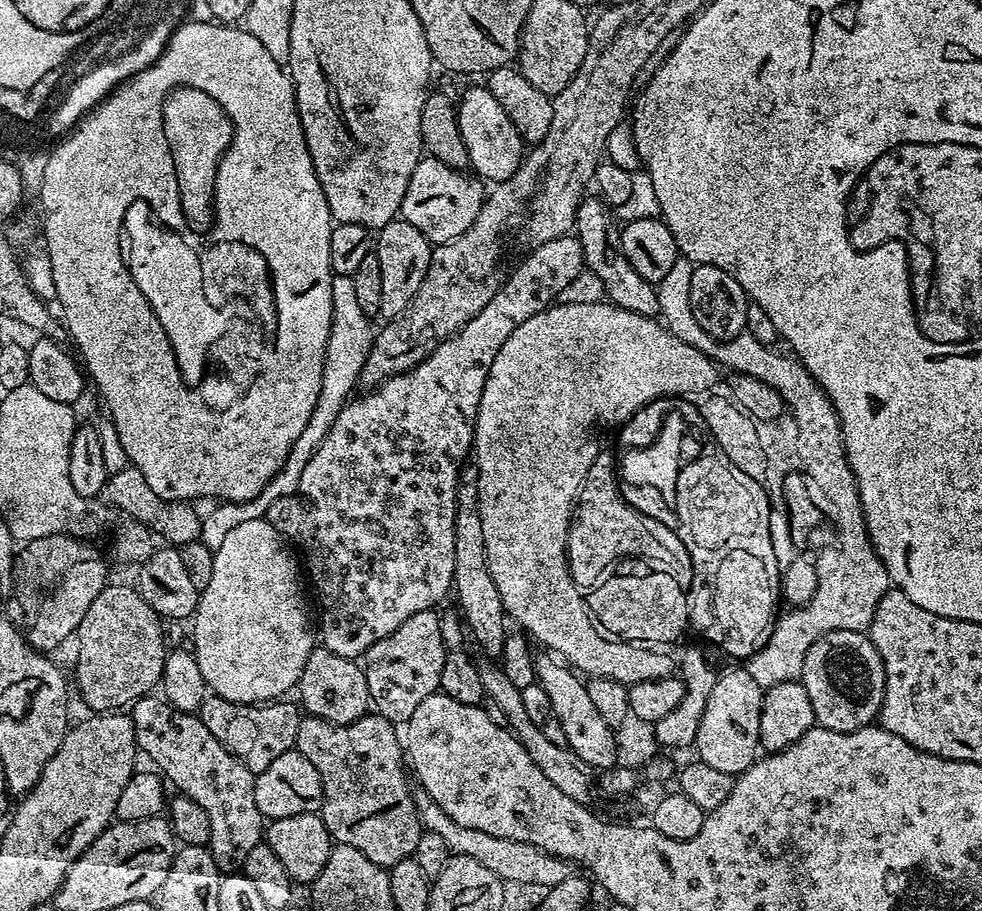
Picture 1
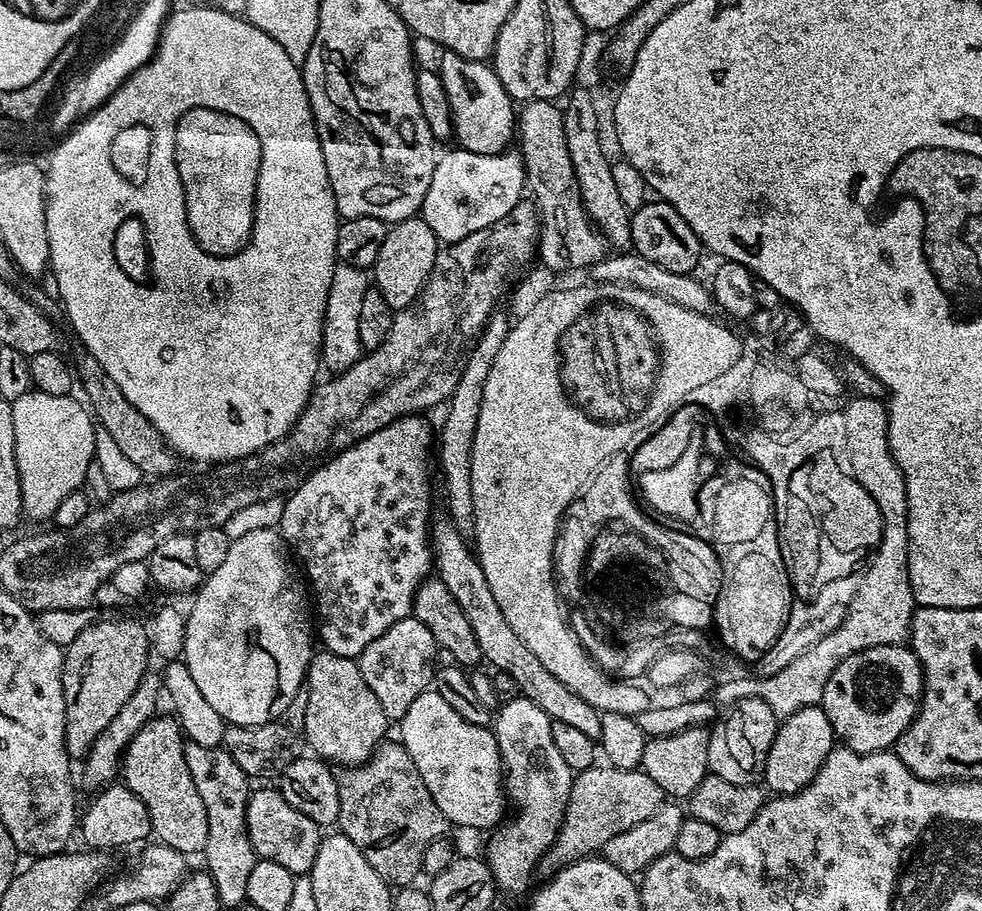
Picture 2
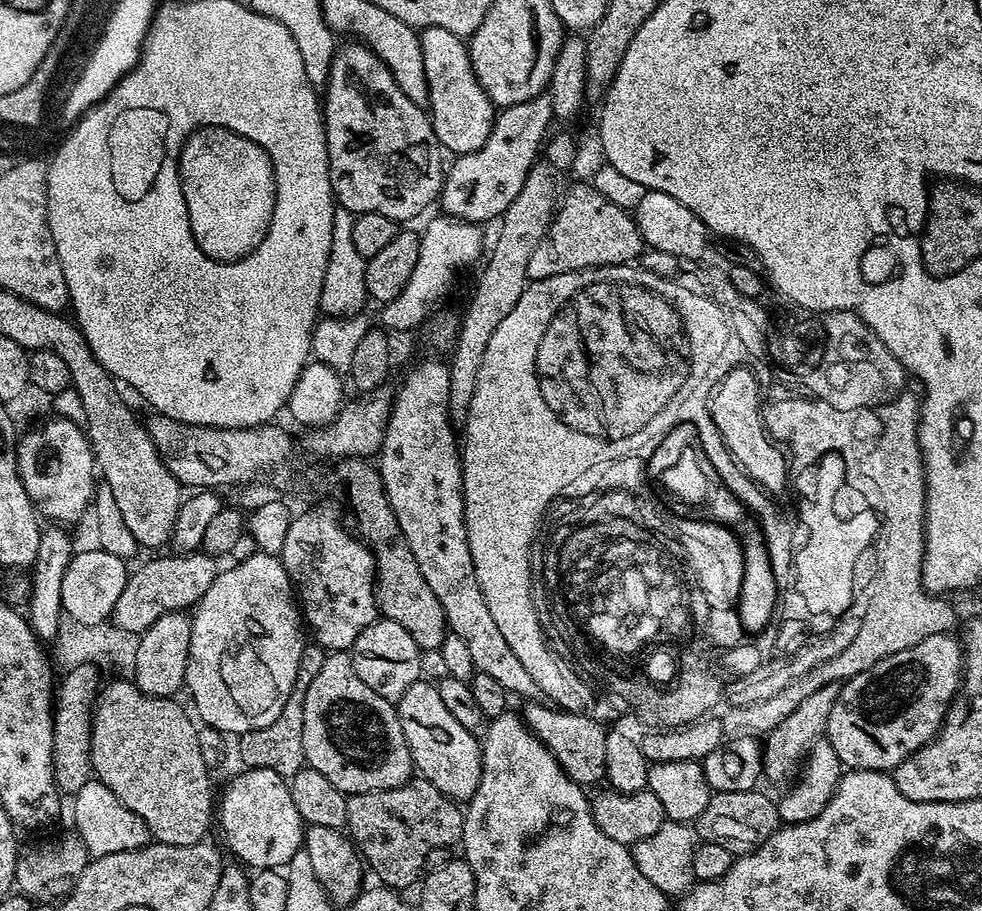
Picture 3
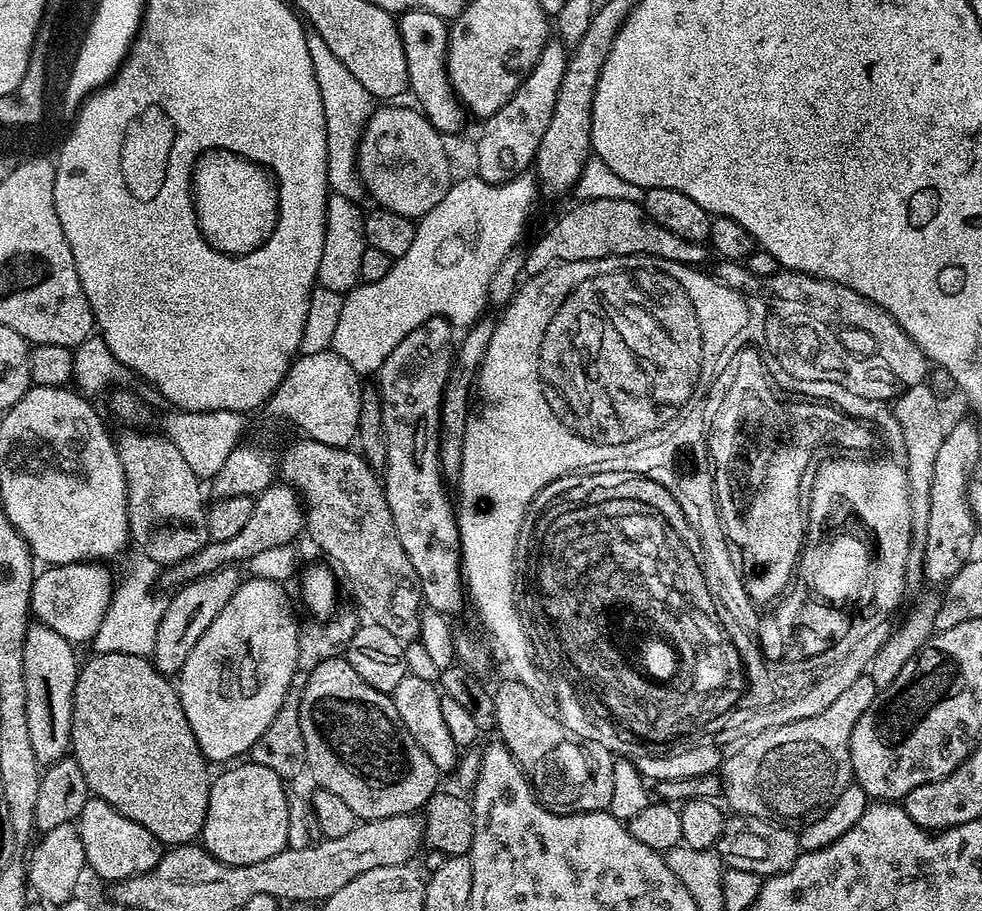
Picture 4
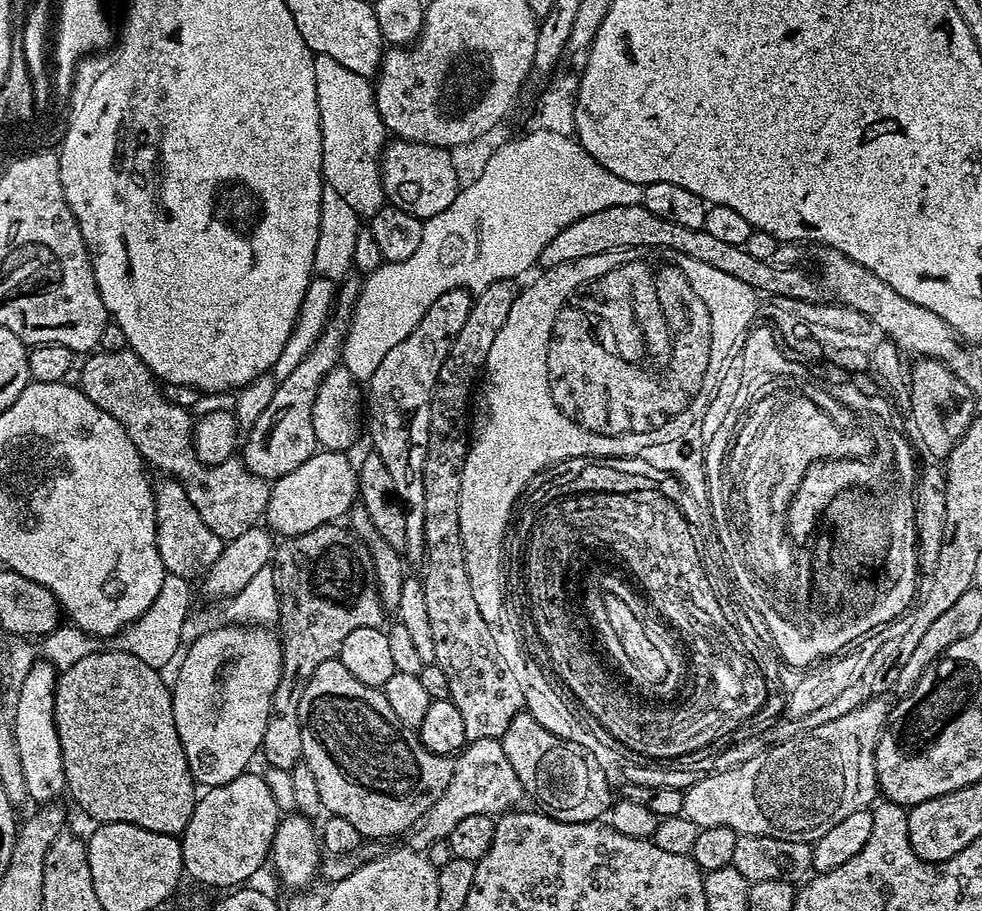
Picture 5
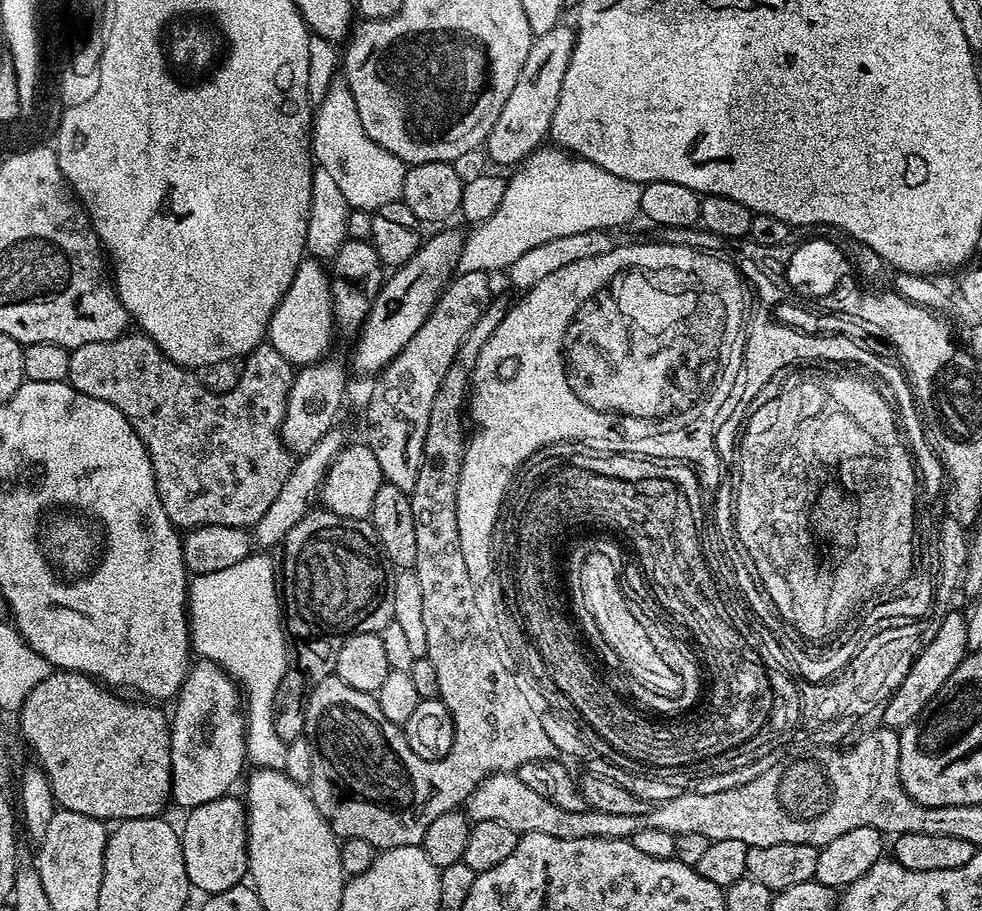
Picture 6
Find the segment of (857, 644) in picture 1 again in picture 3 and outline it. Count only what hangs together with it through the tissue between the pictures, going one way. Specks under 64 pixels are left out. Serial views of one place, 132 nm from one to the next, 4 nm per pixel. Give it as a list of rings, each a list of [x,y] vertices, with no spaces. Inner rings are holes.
[[[939,632],[922,642],[918,642],[918,646],[907,648],[906,650],[898,650],[898,654],[890,654],[886,658],[882,658],[882,662],[874,662],[874,666],[870,666],[868,670],[862,670],[860,674],[854,674],[849,680],[843,681],[840,697],[833,702],[826,725],[826,738],[830,742],[830,746],[834,746],[834,754],[838,754],[841,765],[848,770],[874,770],[875,772],[891,773],[899,764],[906,762],[906,758],[910,758],[920,748],[932,743],[936,738],[936,733],[944,725],[944,717],[948,715],[954,701],[957,699],[958,693],[961,691],[962,673],[965,667],[966,656],[962,651],[961,641],[957,637],[955,640],[952,634]]]

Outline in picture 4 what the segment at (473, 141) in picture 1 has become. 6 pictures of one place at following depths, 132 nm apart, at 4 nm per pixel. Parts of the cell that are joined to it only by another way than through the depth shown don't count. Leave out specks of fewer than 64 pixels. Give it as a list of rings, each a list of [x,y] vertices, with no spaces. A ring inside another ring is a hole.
[[[410,10],[399,13],[398,23],[402,34],[402,50],[406,50],[406,70],[408,71],[408,86],[411,95],[416,95],[415,103],[424,117],[432,123],[441,134],[456,132],[464,124],[466,109],[456,96],[448,77],[448,29],[449,21],[438,18],[438,14],[430,14],[426,10]]]

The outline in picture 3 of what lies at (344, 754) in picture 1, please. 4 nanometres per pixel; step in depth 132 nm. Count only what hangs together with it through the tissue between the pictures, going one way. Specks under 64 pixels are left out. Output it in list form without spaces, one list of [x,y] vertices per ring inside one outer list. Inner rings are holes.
[[[413,778],[390,790],[354,794],[346,802],[347,835],[358,849],[363,863],[376,871],[376,876],[380,879],[377,881],[383,887],[393,890],[405,890],[412,883],[415,885],[425,871],[426,854],[430,854],[430,850],[435,848],[455,845],[463,829],[464,812],[461,805],[449,796],[443,796],[430,781],[423,778]]]

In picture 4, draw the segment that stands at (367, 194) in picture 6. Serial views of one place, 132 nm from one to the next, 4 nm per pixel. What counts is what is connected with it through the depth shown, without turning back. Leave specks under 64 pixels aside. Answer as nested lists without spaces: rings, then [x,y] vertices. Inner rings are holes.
[[[306,31],[306,46],[310,46],[310,62],[314,62],[314,78],[318,78],[318,94],[322,94],[322,110],[326,114],[326,178],[335,195],[357,202],[365,199],[364,185],[360,183],[360,171],[356,169],[356,151],[364,133],[364,127],[374,111],[374,97],[367,92],[338,62],[330,46],[322,42],[317,32]]]

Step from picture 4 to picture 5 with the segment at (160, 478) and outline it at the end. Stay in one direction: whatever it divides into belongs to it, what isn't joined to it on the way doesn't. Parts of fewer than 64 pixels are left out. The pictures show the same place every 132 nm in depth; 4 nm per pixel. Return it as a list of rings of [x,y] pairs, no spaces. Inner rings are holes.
[[[164,478],[154,488],[156,499],[156,545],[158,554],[164,563],[165,573],[184,576],[189,582],[203,577],[204,573],[218,562],[225,541],[202,522],[198,510],[194,510],[194,502],[186,494],[183,484],[175,478]]]

